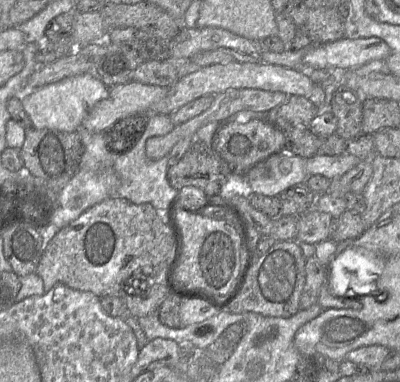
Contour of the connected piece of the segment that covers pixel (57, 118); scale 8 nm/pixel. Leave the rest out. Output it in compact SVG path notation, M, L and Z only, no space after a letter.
M85 73L67 77L28 92L22 96L21 102L33 127L74 132L81 129L84 118L95 104L108 96L109 88L94 74Z

